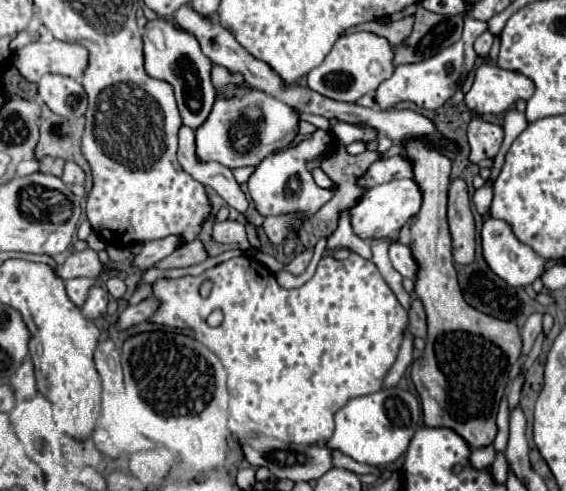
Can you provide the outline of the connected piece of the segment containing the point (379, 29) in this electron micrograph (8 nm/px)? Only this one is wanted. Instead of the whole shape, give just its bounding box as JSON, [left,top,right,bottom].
[343,16,413,46]

